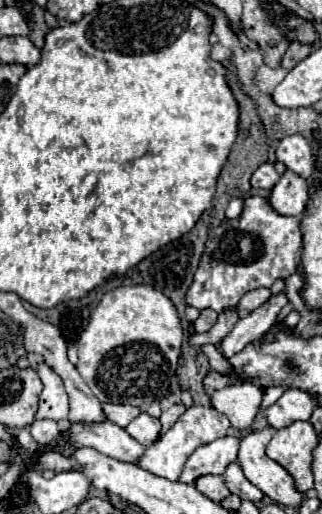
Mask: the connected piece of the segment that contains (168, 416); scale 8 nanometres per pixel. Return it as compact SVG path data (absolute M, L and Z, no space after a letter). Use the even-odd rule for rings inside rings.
M175 404L175 406L171 406L169 410L165 410L163 416L161 416L161 424L163 424L163 430L161 430L161 432L167 432L167 430L175 424L175 420L177 420L185 410L187 410L187 408L185 408L183 404Z

